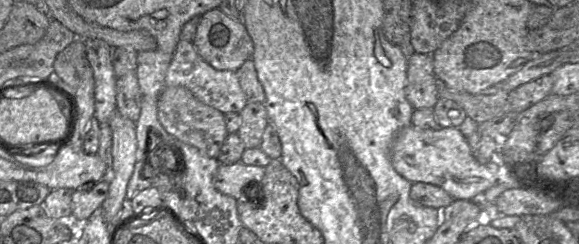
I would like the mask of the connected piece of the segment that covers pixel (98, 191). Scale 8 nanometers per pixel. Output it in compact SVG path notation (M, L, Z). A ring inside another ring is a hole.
M109 178L97 183L86 183L72 193L71 212L77 219L89 219L107 197Z

